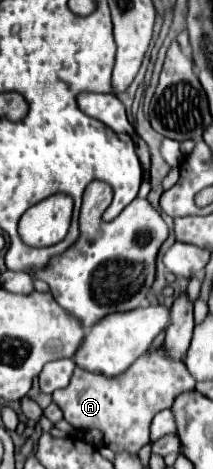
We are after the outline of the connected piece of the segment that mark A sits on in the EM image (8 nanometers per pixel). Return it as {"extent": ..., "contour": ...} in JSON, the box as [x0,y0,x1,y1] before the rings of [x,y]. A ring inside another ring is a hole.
{"extent":[52,349,194,453],"contour":[[[162,349],[148,351],[130,367],[124,375],[106,377],[98,373],[88,373],[76,367],[70,385],[52,393],[54,403],[62,409],[64,419],[78,431],[100,429],[104,433],[104,443],[112,451],[138,453],[150,441],[150,421],[162,411],[170,409],[180,393],[194,389],[194,379],[186,371],[184,363],[170,363]]]}

